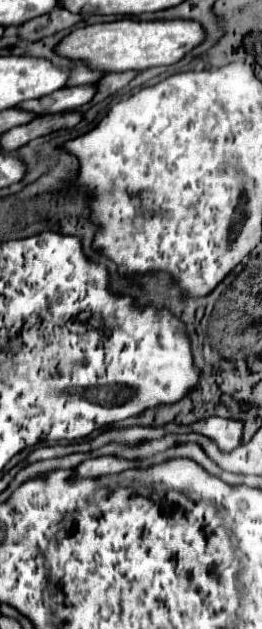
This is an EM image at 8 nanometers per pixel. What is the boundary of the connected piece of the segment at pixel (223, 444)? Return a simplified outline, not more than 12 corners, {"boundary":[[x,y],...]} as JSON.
{"boundary":[[209,416],[189,426],[167,424],[165,432],[199,432],[219,450],[241,444],[243,422]]}

